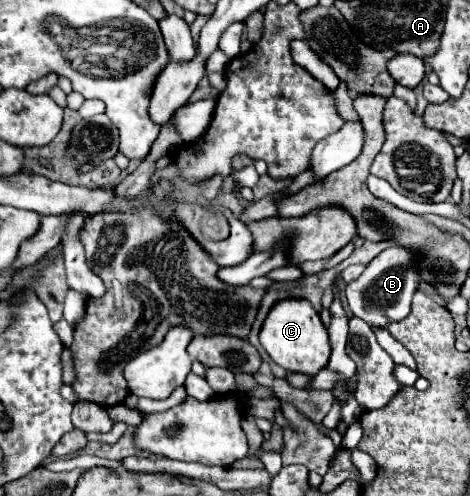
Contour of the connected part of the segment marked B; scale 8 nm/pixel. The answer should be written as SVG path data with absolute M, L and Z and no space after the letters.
M391 246L381 252L357 280L347 284L345 294L349 314L365 320L371 328L387 328L389 322L403 320L411 310L411 296L415 294L419 280L419 272L413 258L415 256L401 246Z

